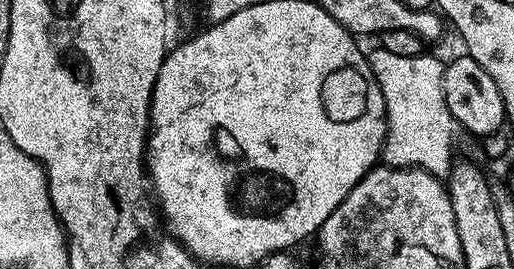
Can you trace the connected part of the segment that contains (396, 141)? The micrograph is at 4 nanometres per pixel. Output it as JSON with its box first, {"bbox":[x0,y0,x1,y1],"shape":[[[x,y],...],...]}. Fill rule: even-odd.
{"bbox":[369,46,459,178],"shape":[[[381,46],[369,53],[370,69],[384,94],[386,103],[386,141],[382,144],[380,157],[383,165],[391,168],[423,168],[439,178],[449,177],[450,166],[456,159],[454,153],[454,132],[459,126],[448,110],[448,102],[444,102],[444,70],[446,64],[436,57],[423,54],[416,58],[403,58],[397,54],[388,54]]]}

